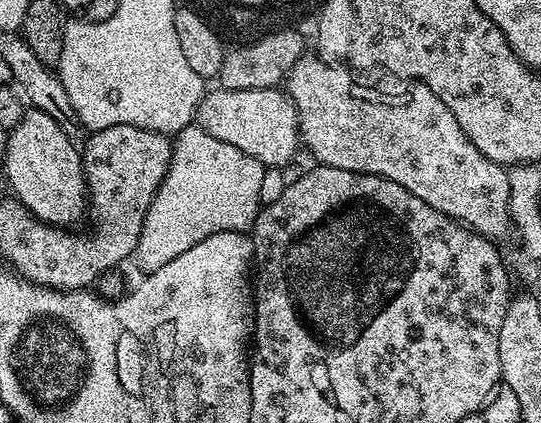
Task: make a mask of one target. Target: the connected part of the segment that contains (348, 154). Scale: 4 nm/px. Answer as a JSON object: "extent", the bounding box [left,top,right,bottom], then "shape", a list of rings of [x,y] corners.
{"extent":[284,54,512,242],"shape":[[[303,54],[291,66],[290,72],[284,79],[284,91],[289,96],[294,109],[298,112],[298,134],[301,143],[315,156],[319,165],[327,168],[339,168],[340,170],[352,170],[353,172],[367,172],[373,176],[383,176],[392,182],[396,182],[400,186],[404,186],[412,194],[416,194],[416,198],[424,198],[424,202],[428,202],[428,206],[432,206],[436,210],[440,210],[444,214],[448,214],[453,220],[460,220],[463,224],[479,232],[482,236],[487,236],[489,240],[502,242],[506,236],[506,231],[511,231],[512,223],[509,210],[509,178],[507,169],[503,165],[492,162],[484,154],[480,154],[480,150],[476,150],[476,146],[472,146],[472,142],[464,134],[464,130],[460,130],[460,122],[456,122],[456,118],[452,114],[452,110],[448,110],[448,106],[444,106],[444,102],[440,102],[440,98],[436,98],[436,94],[432,94],[432,90],[428,90],[428,86],[421,82],[411,83],[410,88],[406,88],[403,92],[381,92],[378,88],[369,88],[366,84],[357,84],[354,81],[355,73],[349,67],[343,66],[338,62],[327,62],[321,55]]]}

